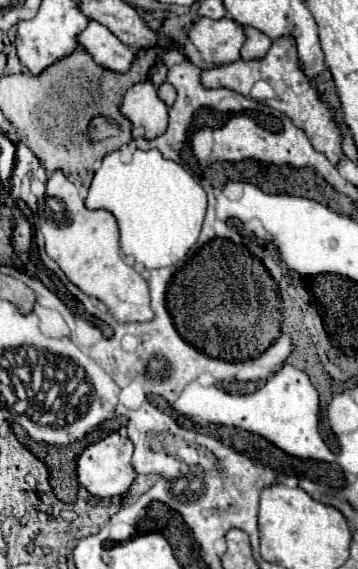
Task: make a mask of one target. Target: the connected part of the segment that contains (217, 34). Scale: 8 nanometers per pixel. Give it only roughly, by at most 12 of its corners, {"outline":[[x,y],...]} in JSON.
{"outline":[[200,17],[188,39],[206,65],[240,59],[242,25]]}

